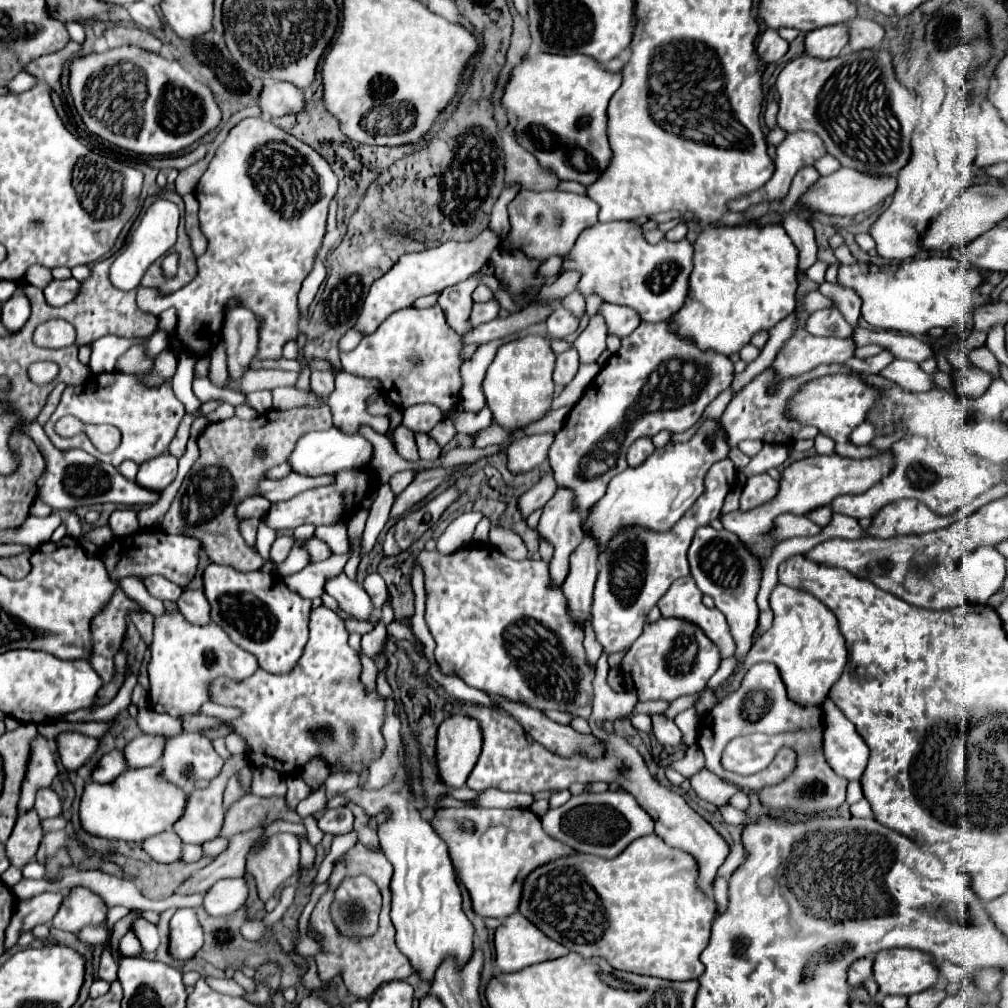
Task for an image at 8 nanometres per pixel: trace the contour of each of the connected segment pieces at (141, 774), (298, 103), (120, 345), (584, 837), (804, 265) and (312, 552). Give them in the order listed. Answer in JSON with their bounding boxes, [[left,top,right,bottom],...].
[[78,766,186,842],[258,80,304,116],[90,336,146,374],[542,790,654,858],[784,208,816,272],[304,536,332,564]]

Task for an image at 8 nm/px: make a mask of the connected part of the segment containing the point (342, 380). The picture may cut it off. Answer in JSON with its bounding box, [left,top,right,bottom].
[328,372,390,434]

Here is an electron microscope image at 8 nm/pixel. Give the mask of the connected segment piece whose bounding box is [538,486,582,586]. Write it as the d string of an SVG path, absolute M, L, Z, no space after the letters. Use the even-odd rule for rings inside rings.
M558 486L554 492L554 498L550 498L550 502L546 502L540 524L538 524L538 534L548 538L554 544L554 556L550 560L550 578L552 578L554 586L562 586L562 582L568 574L568 556L576 550L576 546L582 540L582 514L578 512L576 498L570 488Z

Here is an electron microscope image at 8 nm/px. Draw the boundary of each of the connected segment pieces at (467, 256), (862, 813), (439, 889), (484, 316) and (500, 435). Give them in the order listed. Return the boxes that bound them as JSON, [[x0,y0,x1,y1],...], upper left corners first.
[[352,230,498,336],[850,798,872,818],[342,776,474,982],[469,298,500,326],[476,424,510,448]]

